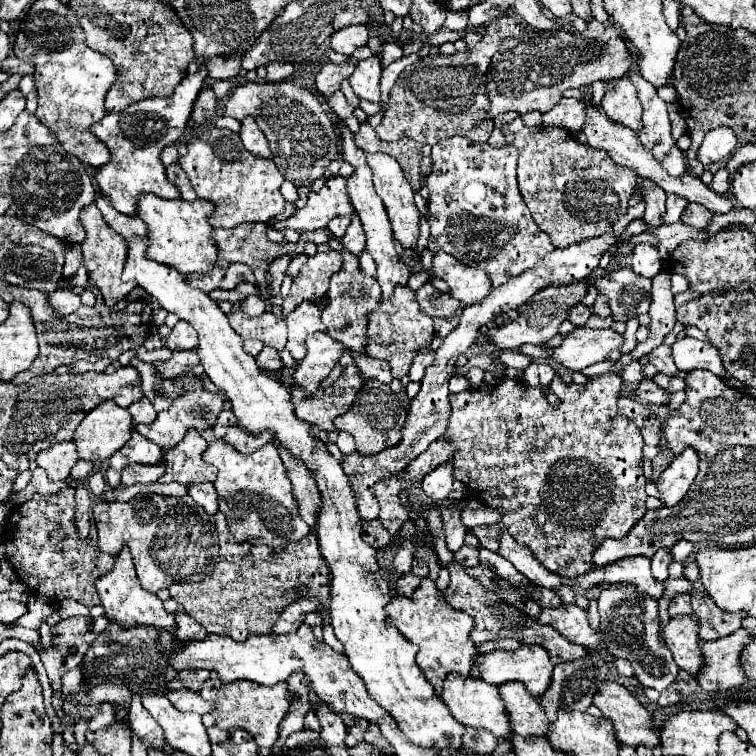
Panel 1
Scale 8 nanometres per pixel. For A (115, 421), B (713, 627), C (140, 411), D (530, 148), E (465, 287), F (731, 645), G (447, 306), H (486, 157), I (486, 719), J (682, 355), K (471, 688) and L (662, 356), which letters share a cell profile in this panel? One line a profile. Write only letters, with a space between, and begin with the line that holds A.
A
B
C
D
E
F
G
H
I K
J
L

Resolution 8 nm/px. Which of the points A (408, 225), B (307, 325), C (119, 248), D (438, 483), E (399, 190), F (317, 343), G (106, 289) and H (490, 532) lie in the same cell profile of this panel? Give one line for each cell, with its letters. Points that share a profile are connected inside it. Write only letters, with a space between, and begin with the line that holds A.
A E
B
C G
D
F
H

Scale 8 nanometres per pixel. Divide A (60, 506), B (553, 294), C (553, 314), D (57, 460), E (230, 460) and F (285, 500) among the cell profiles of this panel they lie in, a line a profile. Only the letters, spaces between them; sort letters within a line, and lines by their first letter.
A
B C
D
E F

